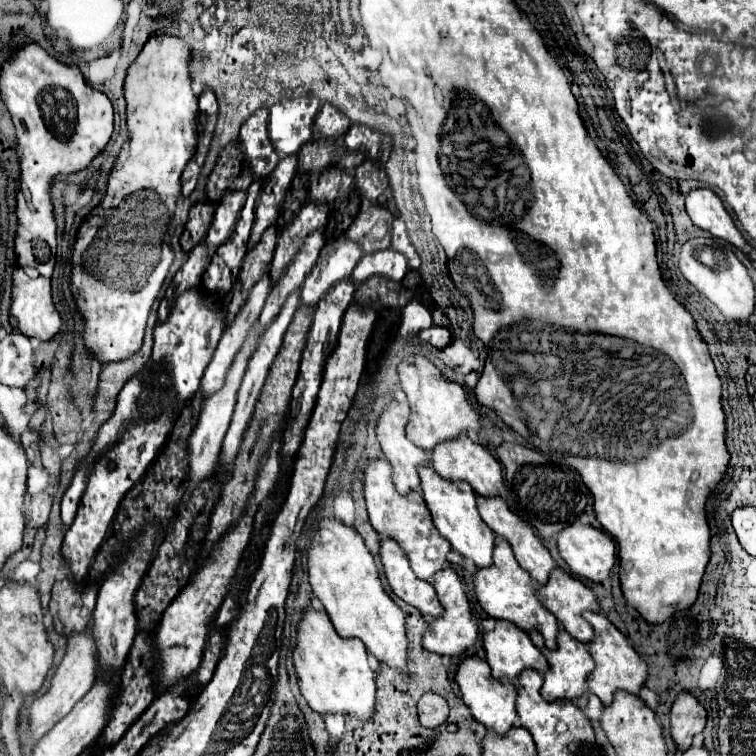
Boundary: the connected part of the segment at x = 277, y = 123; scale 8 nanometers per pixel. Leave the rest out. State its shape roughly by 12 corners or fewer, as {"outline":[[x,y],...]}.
{"outline":[[317,96],[271,106],[269,138],[279,156],[313,136]]}

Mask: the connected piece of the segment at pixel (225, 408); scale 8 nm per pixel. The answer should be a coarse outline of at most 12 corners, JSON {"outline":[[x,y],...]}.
{"outline":[[259,320],[189,438],[191,484],[215,472]]}

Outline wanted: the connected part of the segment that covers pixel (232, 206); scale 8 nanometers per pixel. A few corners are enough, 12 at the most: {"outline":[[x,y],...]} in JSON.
{"outline":[[229,192],[215,204],[205,236],[211,252],[235,228],[245,192]]}

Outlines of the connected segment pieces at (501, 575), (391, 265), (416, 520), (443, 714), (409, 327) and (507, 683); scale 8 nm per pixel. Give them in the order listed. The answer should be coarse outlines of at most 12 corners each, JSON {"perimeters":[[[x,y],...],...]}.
{"perimeters":[[[511,546],[473,576],[479,606],[555,648],[559,624],[539,604]],[[393,248],[363,254],[353,270],[359,284],[373,274],[399,282],[407,258]],[[385,458],[363,466],[373,528],[429,582],[451,544],[419,492],[395,492]],[[423,694],[417,702],[425,728],[437,728],[449,716],[439,694]],[[419,300],[403,308],[405,334],[433,326],[431,312]],[[477,656],[455,680],[473,718],[505,734],[517,722],[513,680]]]}

